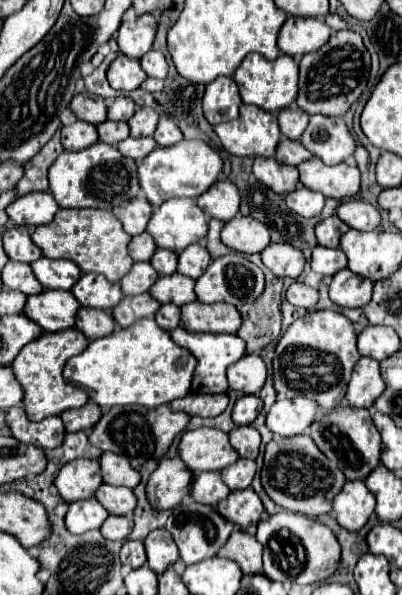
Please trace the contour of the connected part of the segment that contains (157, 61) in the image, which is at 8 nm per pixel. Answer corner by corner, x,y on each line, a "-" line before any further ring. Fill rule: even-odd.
151,50
147,52
143,58
141,58
141,66
143,70
147,72
147,76
151,78
159,78
159,80
165,80
167,78
167,60
161,52
157,50

